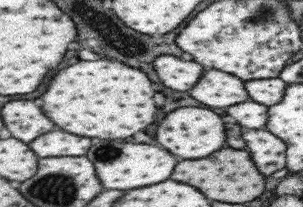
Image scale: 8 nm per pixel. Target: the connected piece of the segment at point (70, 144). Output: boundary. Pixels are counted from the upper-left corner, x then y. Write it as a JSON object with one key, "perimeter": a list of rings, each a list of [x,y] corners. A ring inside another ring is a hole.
{"perimeter":[[[56,130],[52,134],[44,134],[44,138],[36,138],[36,142],[32,142],[30,146],[32,146],[32,150],[36,150],[36,154],[40,154],[40,158],[84,156],[90,150],[92,140]]]}

